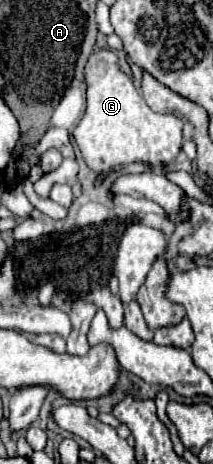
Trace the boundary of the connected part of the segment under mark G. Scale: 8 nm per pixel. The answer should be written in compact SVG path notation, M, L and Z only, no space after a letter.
M95 49L85 65L87 111L73 131L73 139L85 163L97 171L113 171L117 165L149 163L171 165L181 151L183 123L173 115L157 115L143 101L139 89L119 67L119 57L109 49Z

